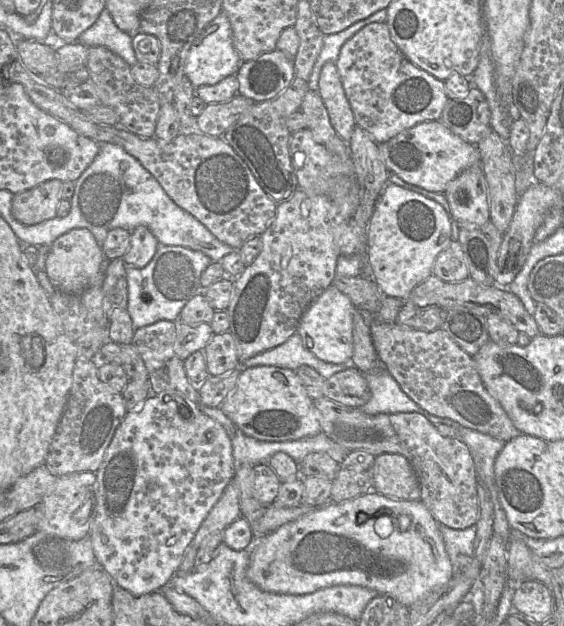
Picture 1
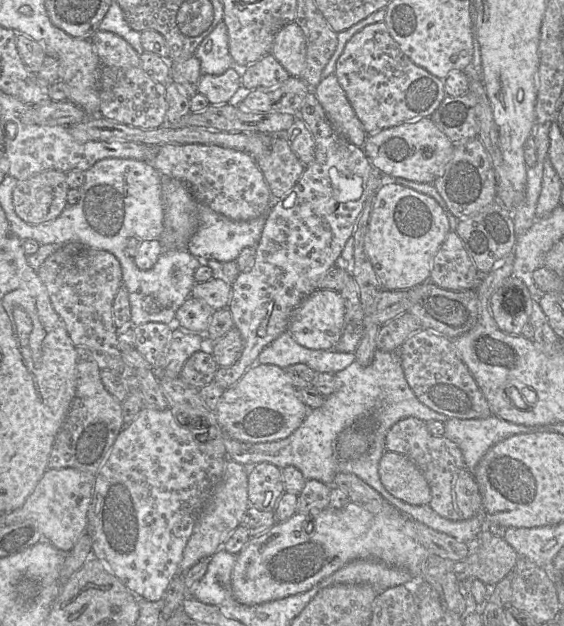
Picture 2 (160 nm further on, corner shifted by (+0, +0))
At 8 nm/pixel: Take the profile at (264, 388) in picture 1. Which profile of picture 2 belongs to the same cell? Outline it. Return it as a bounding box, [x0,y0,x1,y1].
[215,363,309,443]

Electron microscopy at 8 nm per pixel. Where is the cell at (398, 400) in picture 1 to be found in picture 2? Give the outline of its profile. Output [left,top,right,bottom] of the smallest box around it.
[222,349,485,544]

